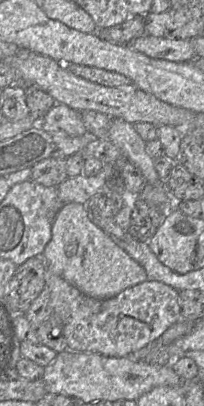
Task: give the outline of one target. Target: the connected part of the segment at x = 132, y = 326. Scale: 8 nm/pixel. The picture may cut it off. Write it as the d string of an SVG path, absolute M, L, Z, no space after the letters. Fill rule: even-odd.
M46 270L54 314L64 325L68 349L75 352L124 358L158 339L167 329L181 320L179 292L158 281L145 281L129 287L113 298L91 298L50 270Z

